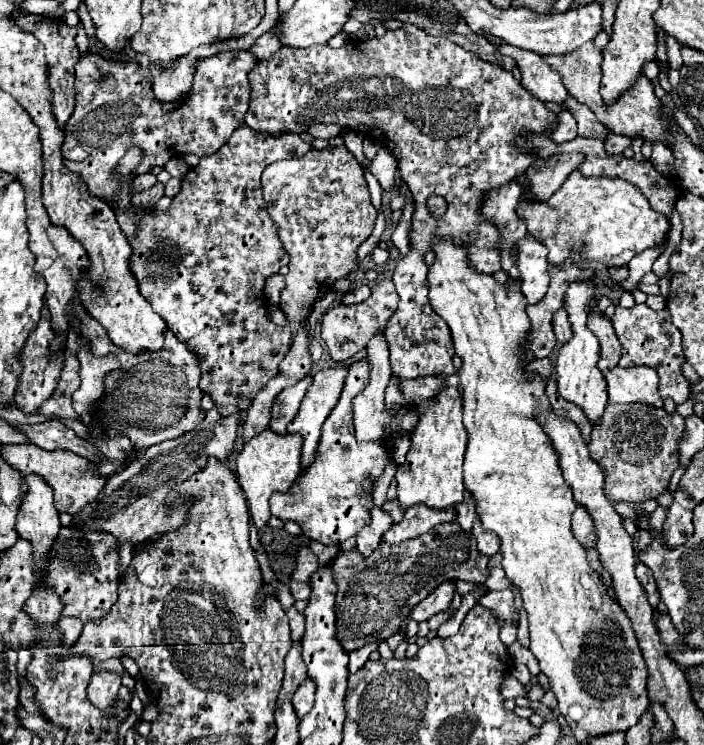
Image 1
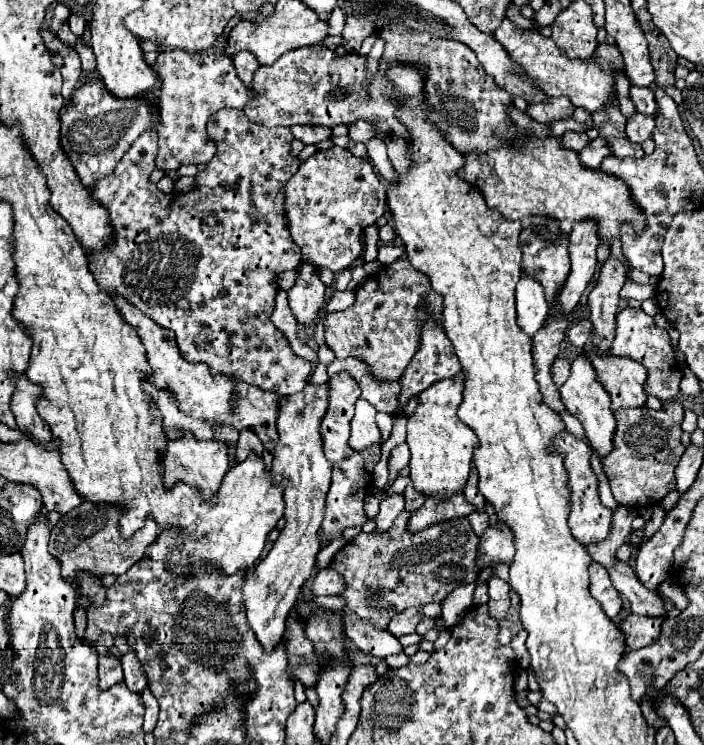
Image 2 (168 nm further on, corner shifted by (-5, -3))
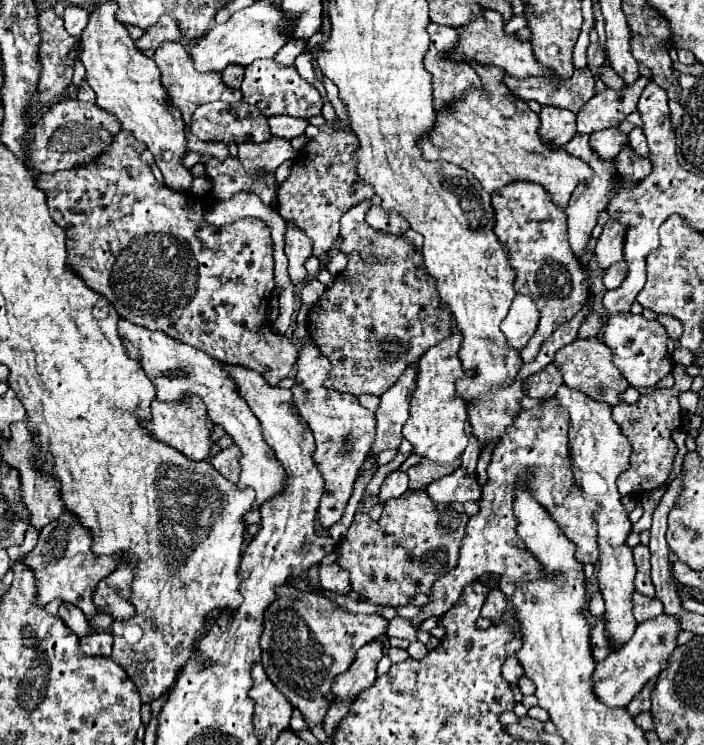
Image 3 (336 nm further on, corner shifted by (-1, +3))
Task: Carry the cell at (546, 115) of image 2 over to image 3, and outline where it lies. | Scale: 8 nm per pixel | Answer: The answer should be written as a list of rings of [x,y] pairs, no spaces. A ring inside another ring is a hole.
[[[542,107],[540,113],[540,139],[550,149],[562,149],[576,135],[576,115],[566,109]]]

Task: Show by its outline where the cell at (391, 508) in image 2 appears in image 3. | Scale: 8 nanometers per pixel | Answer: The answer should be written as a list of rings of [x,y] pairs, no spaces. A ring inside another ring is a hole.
[[[396,469],[396,471],[388,473],[388,477],[384,479],[380,495],[378,495],[379,502],[385,502],[386,499],[392,499],[392,497],[400,497],[400,495],[404,495],[406,489],[408,489],[408,475],[404,471]]]

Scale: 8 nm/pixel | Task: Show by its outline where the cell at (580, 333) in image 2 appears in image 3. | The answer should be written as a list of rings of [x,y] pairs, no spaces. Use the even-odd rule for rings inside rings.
[[[590,313],[590,315],[584,319],[584,323],[580,325],[578,337],[580,337],[580,339],[596,337],[596,335],[600,333],[602,325],[604,325],[604,319],[602,319],[602,315],[600,315],[600,313]]]

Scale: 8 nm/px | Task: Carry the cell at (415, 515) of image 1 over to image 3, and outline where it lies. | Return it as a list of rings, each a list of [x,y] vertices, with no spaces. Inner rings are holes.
[[[458,467],[454,473],[444,475],[432,485],[428,485],[428,495],[432,501],[442,501],[442,503],[452,503],[452,501],[478,501],[480,499],[480,483],[476,475],[468,475],[464,467]]]

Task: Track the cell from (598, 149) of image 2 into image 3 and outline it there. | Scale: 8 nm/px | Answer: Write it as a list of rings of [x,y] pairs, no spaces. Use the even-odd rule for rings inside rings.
[[[602,129],[590,135],[590,145],[600,157],[612,159],[628,145],[628,135],[620,129]]]

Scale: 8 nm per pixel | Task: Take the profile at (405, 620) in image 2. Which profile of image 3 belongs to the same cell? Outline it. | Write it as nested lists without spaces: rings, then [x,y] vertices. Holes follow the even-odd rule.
[[[282,585],[276,589],[274,603],[264,613],[264,629],[260,633],[262,667],[274,687],[288,697],[304,715],[308,729],[312,729],[314,725],[322,725],[330,709],[326,693],[330,693],[334,677],[352,665],[362,645],[382,637],[386,629],[388,621],[380,615],[346,613],[346,609],[318,593]]]

